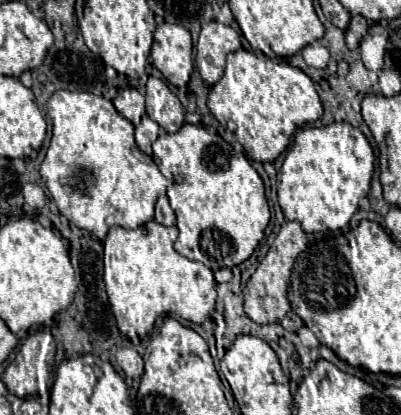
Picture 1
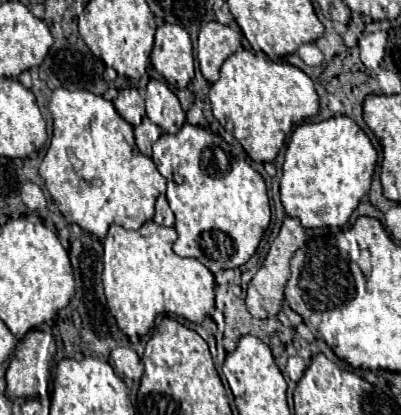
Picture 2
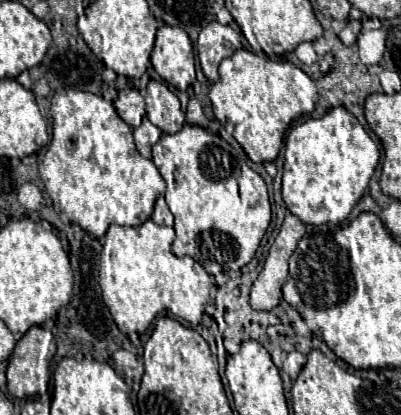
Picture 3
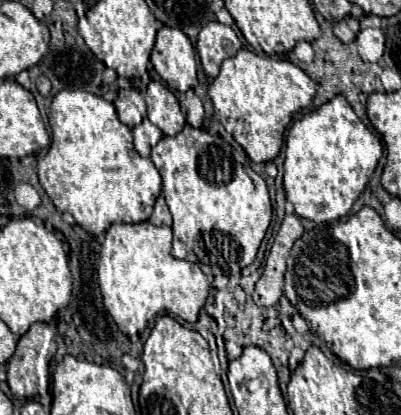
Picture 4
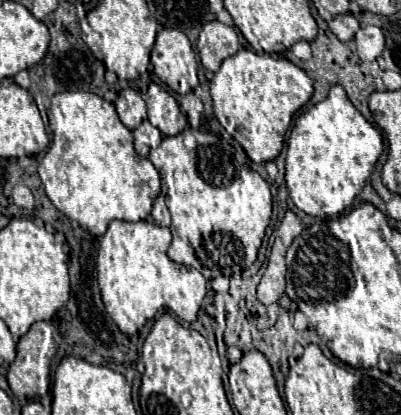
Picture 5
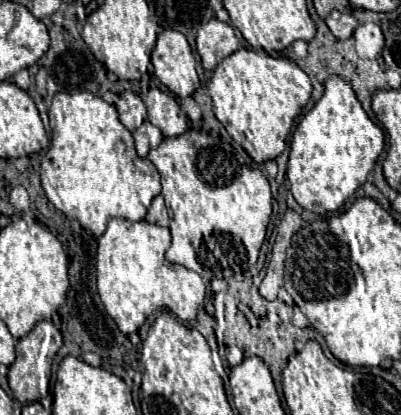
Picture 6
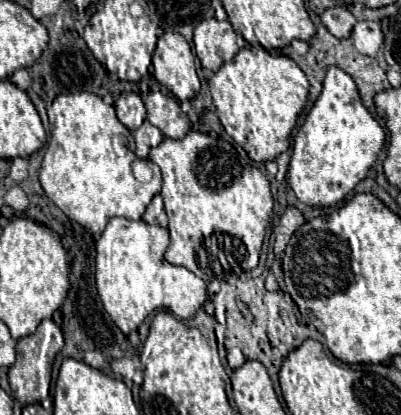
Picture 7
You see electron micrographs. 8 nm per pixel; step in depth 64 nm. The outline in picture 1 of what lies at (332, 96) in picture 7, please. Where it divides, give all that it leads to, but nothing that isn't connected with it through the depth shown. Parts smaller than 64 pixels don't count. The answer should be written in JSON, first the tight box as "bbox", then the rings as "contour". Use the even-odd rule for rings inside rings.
{"bbox":[278,122,374,232],"contour":[[[348,122],[300,128],[294,134],[292,148],[286,152],[278,180],[278,202],[286,220],[298,220],[304,232],[348,226],[360,198],[370,192],[374,160],[368,138]]]}

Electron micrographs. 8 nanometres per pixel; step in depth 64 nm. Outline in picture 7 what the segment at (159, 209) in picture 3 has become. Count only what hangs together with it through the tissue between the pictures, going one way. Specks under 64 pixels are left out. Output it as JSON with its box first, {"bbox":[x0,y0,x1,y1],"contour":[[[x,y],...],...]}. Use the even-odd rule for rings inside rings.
{"bbox":[142,194,168,228],"contour":[[[156,194],[152,198],[152,202],[148,204],[142,220],[148,222],[148,224],[158,224],[162,228],[168,226],[168,218],[166,218],[166,212],[164,212],[164,206],[162,206],[162,196],[160,194]]]}

